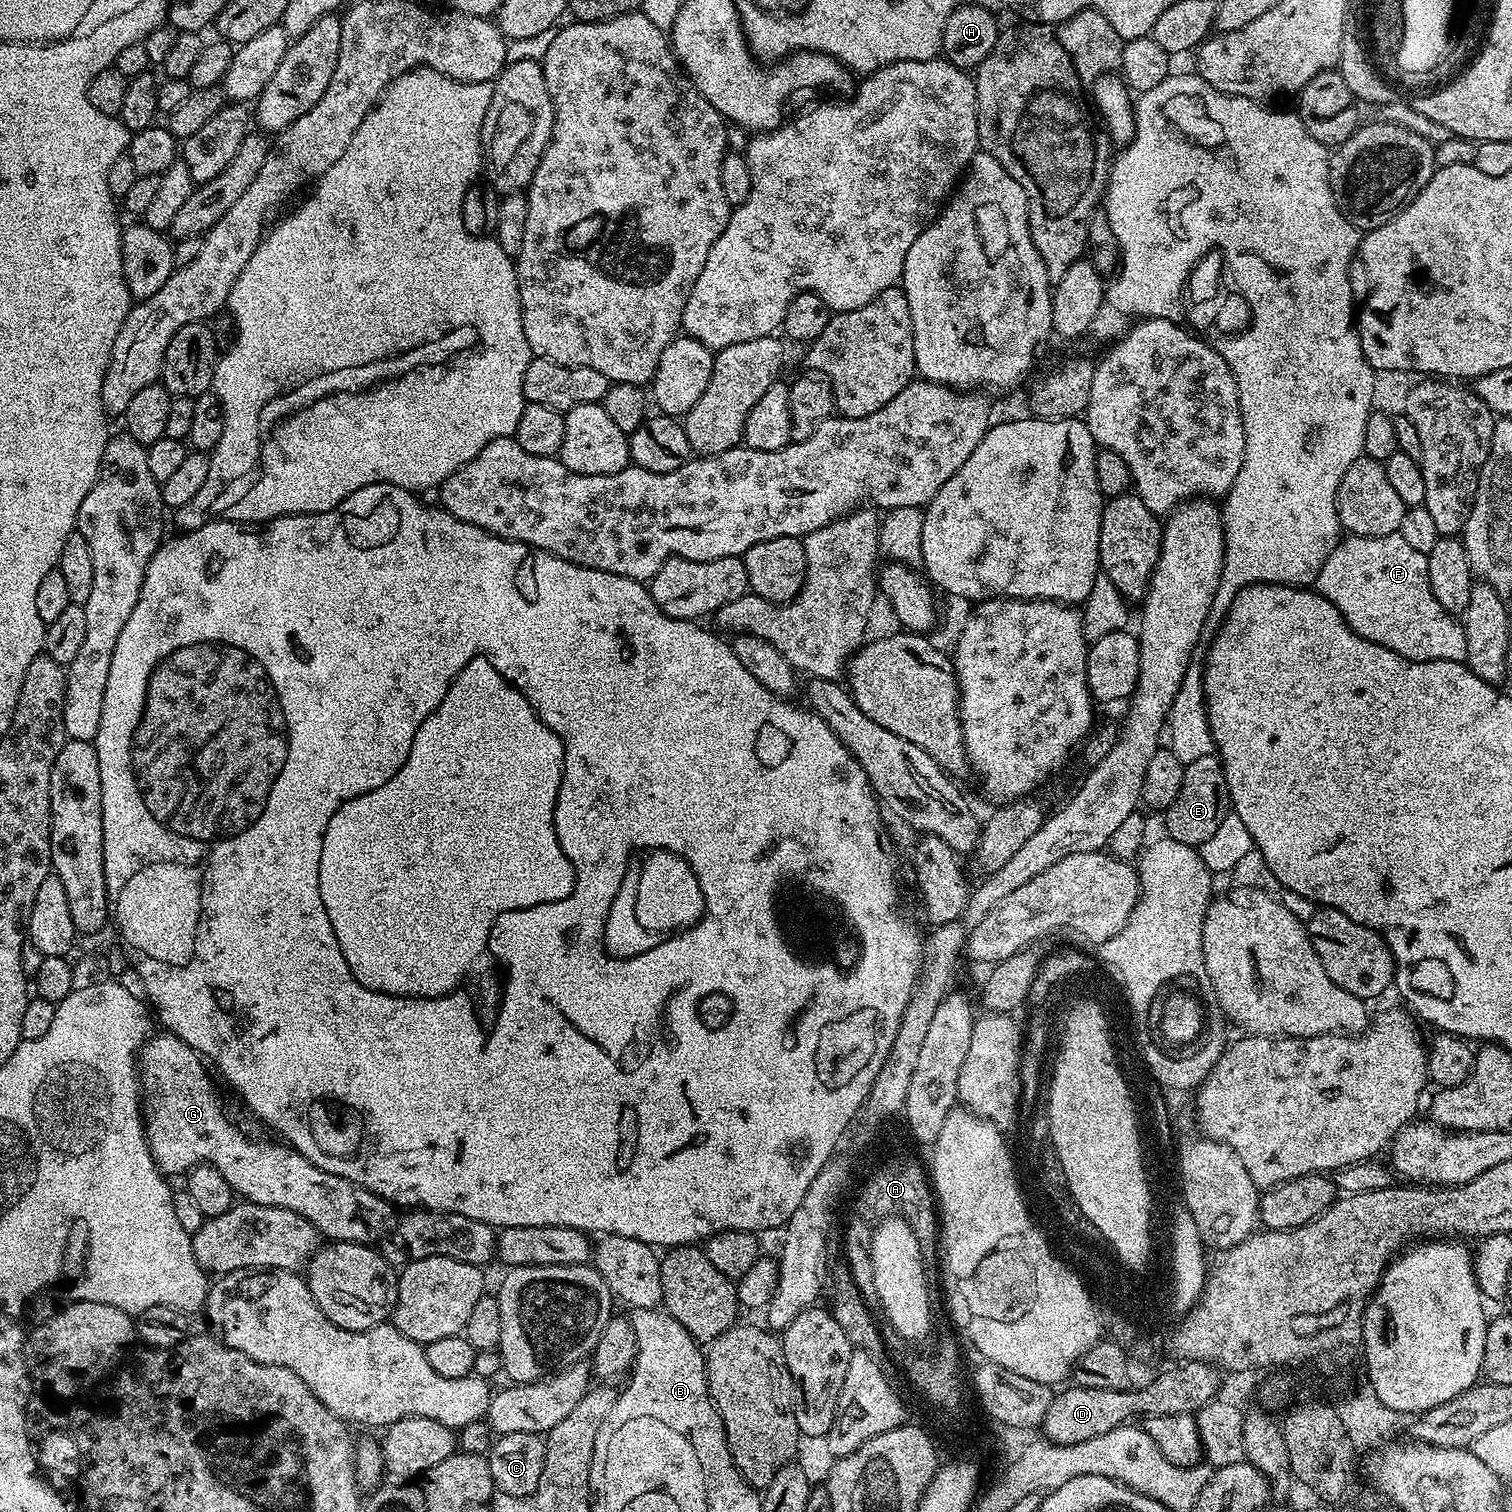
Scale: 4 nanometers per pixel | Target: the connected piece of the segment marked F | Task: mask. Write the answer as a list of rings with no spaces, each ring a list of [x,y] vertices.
[[[1398,532],[1389,536],[1345,535],[1322,562],[1314,588],[1338,606],[1342,618],[1359,636],[1402,654],[1402,658],[1418,662],[1468,659],[1468,633],[1463,623],[1447,612],[1430,590],[1427,555],[1414,550]]]

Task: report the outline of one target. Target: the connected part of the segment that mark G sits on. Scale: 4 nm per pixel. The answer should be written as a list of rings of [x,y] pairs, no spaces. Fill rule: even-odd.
[[[160,1030],[157,1036],[156,1033],[149,1035],[139,1050],[138,1088],[142,1093],[144,1134],[148,1138],[148,1149],[152,1151],[154,1162],[165,1177],[183,1177],[197,1164],[209,1164],[214,1166],[214,1170],[218,1170],[218,1174],[222,1174],[222,1178],[226,1178],[226,1182],[230,1182],[233,1193],[241,1201],[294,1210],[294,1214],[302,1214],[306,1222],[313,1224],[321,1237],[332,1242],[344,1240],[348,1244],[371,1245],[376,1242],[372,1240],[379,1241],[395,1225],[398,1219],[397,1209],[364,1185],[355,1184],[346,1178],[338,1178],[338,1174],[322,1171],[283,1142],[259,1144],[258,1141],[251,1140],[228,1117],[228,1112],[224,1109],[207,1070],[209,1071],[200,1053],[186,1046],[182,1038],[167,1030]]]

